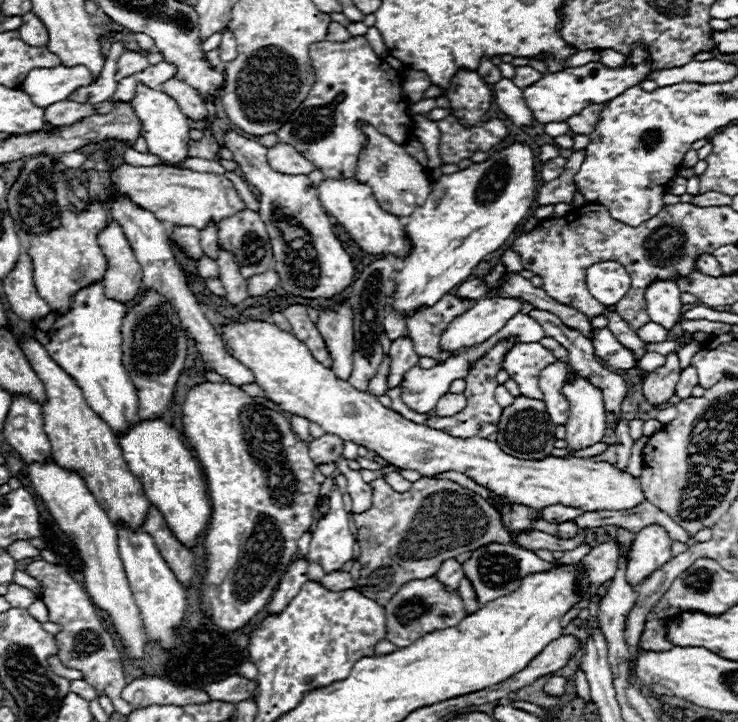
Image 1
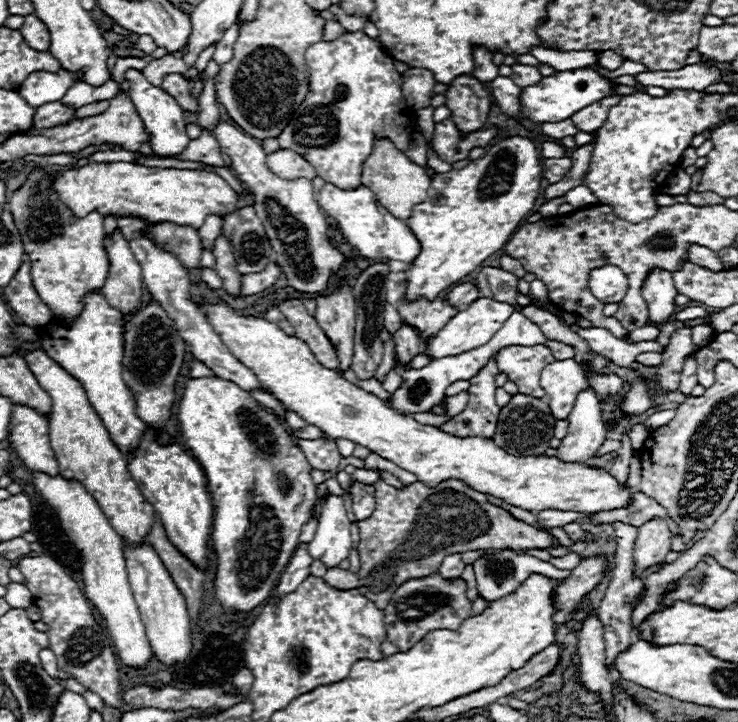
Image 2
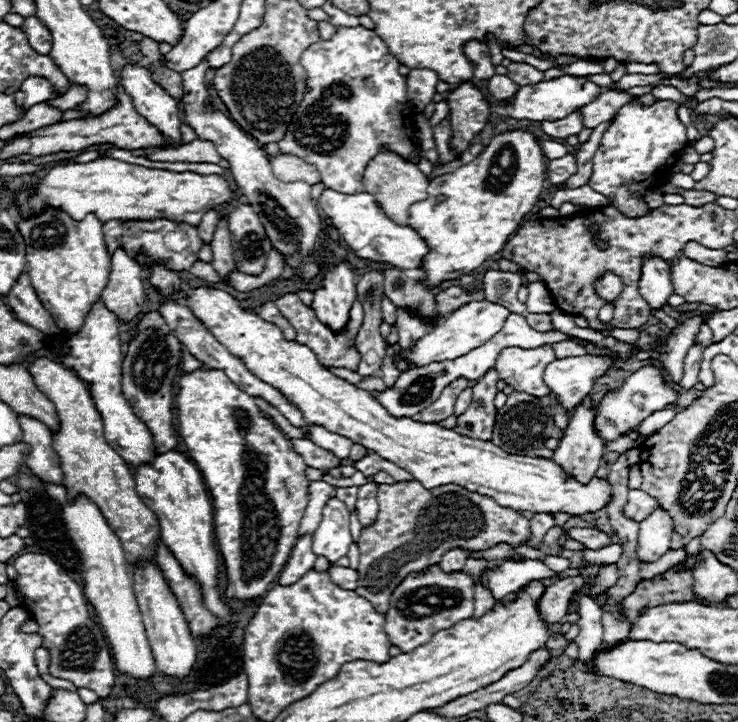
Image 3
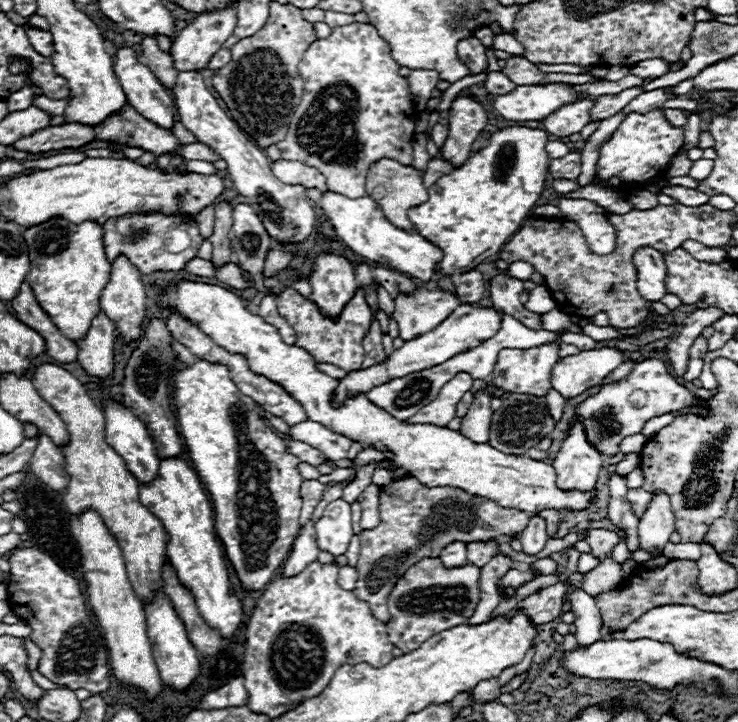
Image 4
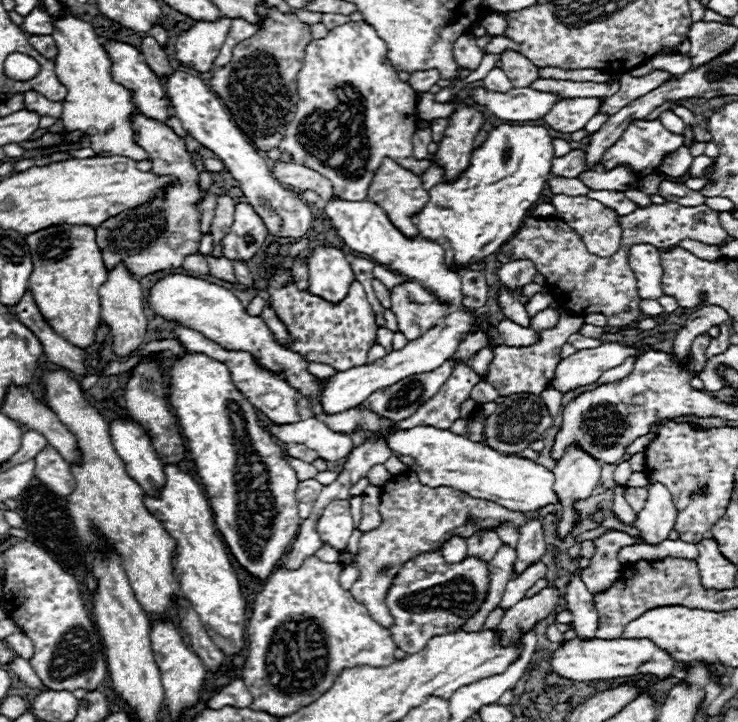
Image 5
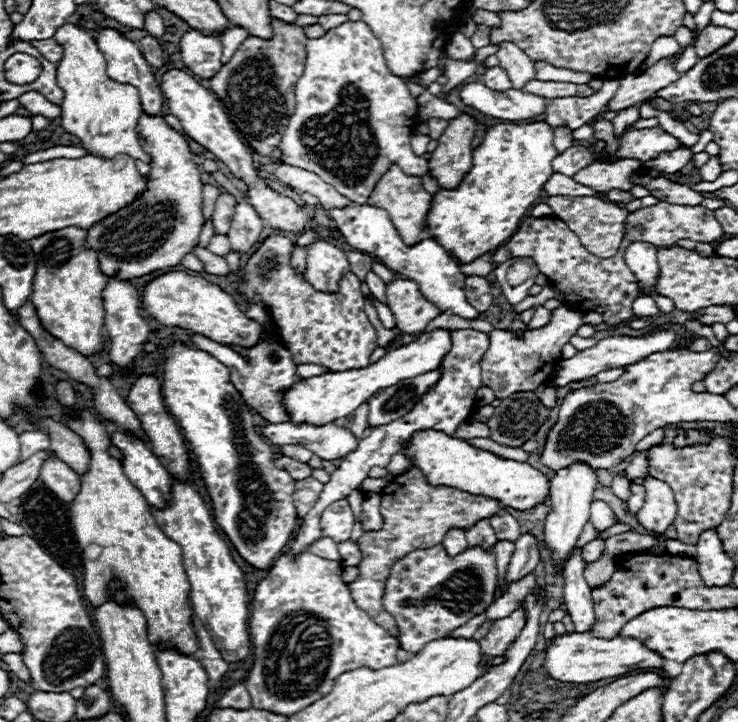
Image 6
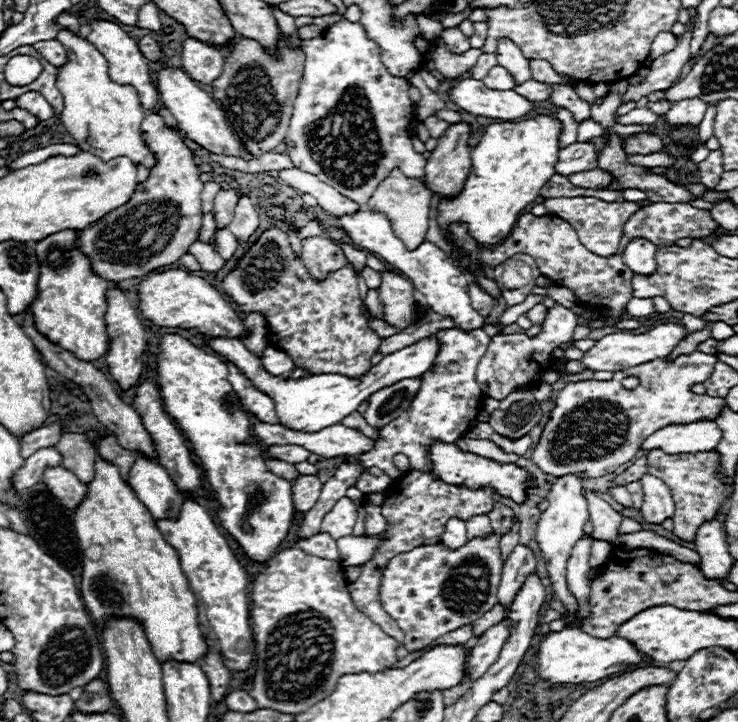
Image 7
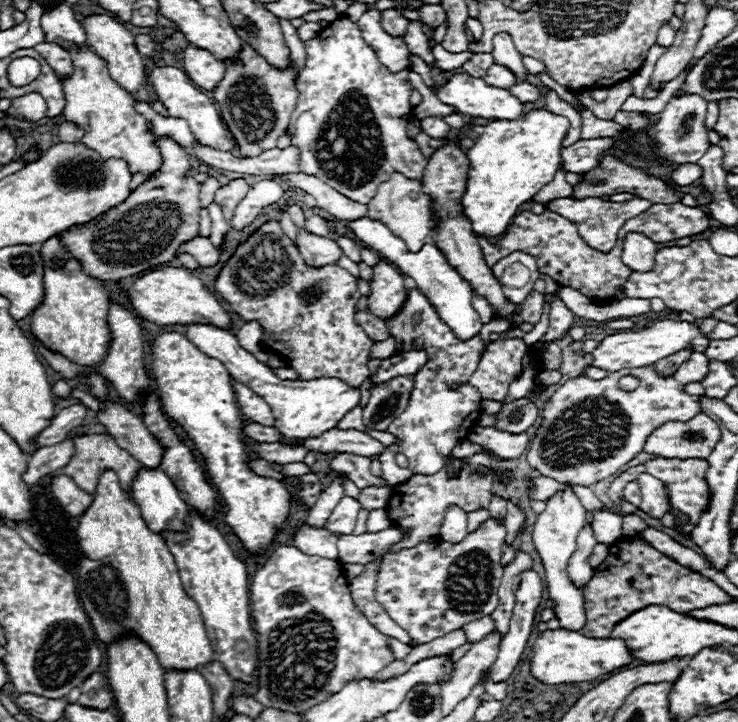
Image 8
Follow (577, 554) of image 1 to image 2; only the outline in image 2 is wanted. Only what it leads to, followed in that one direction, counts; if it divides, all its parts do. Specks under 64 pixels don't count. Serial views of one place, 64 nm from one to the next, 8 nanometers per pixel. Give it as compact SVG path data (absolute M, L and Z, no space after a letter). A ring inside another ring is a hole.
M566 554L566 556L562 556L562 558L550 558L548 560L552 566L556 566L556 568L560 568L560 570L572 570L572 568L576 568L576 564L580 564L580 556L576 556L576 554Z

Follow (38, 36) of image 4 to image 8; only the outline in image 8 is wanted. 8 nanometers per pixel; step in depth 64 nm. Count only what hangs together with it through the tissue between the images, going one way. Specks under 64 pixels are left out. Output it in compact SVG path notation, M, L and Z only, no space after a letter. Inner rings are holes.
M36 44L34 48L46 62L50 68L56 70L56 74L60 76L60 80L68 78L74 72L74 62L70 58L70 54L66 50L62 50L58 44Z

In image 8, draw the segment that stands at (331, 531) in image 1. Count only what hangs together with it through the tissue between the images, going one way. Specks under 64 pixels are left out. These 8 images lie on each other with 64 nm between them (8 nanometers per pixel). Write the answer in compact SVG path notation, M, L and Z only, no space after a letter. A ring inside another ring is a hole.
M342 496L340 502L336 504L332 516L326 520L326 528L338 534L352 534L354 524L356 524L356 516L360 512L360 502L352 496Z

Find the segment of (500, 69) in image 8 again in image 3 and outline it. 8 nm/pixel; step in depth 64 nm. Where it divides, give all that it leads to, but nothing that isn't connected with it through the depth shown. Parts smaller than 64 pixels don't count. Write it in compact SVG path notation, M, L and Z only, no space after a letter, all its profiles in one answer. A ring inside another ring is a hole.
M494 74L488 80L488 90L498 102L502 102L506 98L512 98L518 92L518 88L520 88L518 84L514 84L508 76L502 76L502 74Z

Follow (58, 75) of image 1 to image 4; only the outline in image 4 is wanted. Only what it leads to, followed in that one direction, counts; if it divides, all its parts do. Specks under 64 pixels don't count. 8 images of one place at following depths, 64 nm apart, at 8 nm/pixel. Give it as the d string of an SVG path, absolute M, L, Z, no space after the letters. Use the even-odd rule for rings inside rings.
M24 86L20 88L18 92L14 92L12 96L8 96L8 110L10 112L16 112L16 110L24 110L24 108L30 108L30 100L34 96L42 96L42 90L36 88L36 86Z

